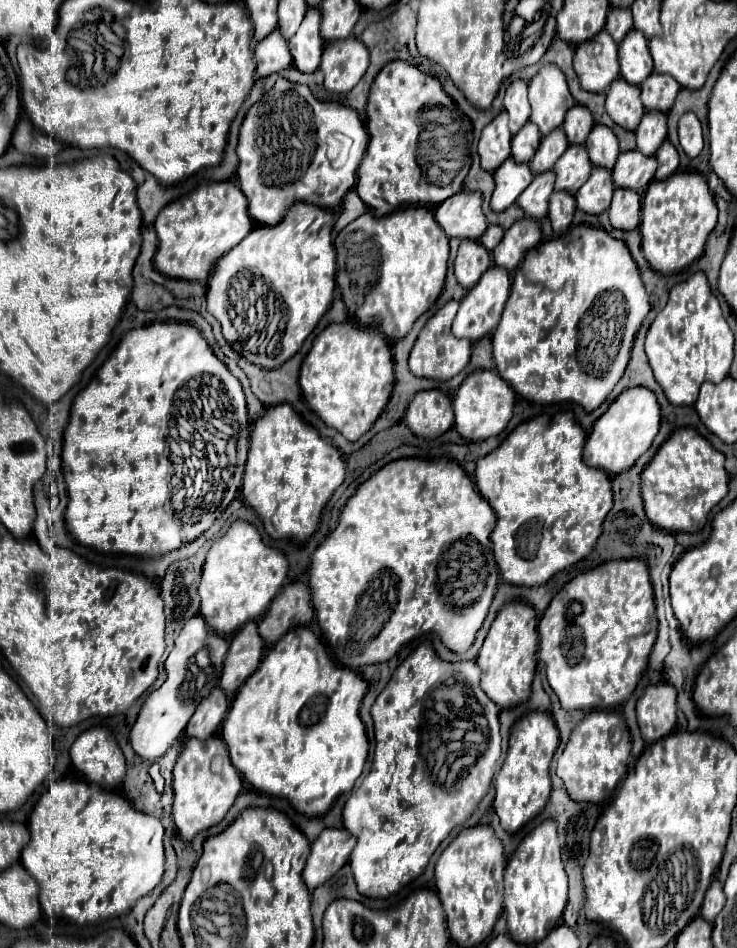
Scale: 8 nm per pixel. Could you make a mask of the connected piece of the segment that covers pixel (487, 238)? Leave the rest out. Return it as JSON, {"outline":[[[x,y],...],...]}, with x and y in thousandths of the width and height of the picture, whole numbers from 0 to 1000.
{"outline":[[[664,237],[661,244],[658,244],[655,250],[653,250],[653,256],[658,258],[658,263],[669,265],[672,258],[674,258],[680,252],[682,252],[682,242],[680,242],[677,237]]]}

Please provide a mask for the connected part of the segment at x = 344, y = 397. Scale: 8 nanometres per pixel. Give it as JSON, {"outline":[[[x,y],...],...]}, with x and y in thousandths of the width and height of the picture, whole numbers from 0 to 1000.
{"outline":[[[479,339],[449,341],[430,353],[411,379],[406,404],[419,429],[474,465],[484,465],[503,453],[528,423],[536,404],[531,366],[509,343],[487,345]]]}

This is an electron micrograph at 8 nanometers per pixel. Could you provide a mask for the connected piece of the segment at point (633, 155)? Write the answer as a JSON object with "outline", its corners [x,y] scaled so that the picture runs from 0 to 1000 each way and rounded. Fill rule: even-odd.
{"outline":[[[845,159],[837,166],[837,172],[832,176],[832,193],[834,197],[851,197],[851,199],[864,199],[870,206],[881,191],[886,189],[891,178],[891,168],[878,166],[870,159]]]}

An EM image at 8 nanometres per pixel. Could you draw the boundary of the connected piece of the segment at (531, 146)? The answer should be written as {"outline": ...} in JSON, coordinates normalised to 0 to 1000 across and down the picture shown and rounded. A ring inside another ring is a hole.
{"outline":[[[712,130],[710,136],[704,136],[704,140],[696,142],[696,149],[693,149],[693,166],[699,170],[707,170],[707,172],[718,172],[726,157],[731,155],[731,149],[734,149],[734,140],[731,136],[723,132],[723,130]]]}

